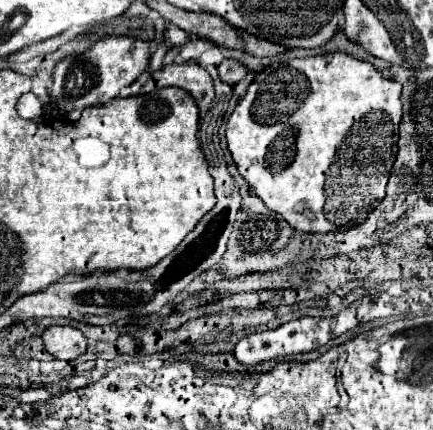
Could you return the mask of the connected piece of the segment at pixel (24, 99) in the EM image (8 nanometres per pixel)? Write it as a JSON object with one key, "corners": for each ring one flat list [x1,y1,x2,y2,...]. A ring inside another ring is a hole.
{"corners":[[32,92,24,93,20,99,18,99,18,115,22,119,34,119,34,117,40,117,44,113,44,107,41,100,35,96]]}

